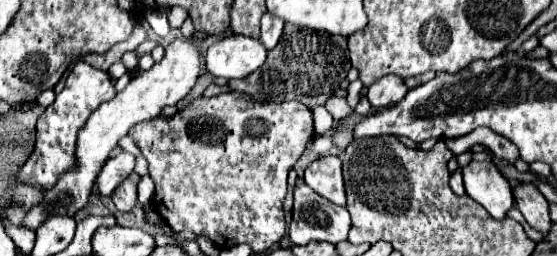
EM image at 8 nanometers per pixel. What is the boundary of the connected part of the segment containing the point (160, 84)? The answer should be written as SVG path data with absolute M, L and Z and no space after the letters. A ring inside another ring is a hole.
M182 38L174 40L166 48L162 62L156 62L148 72L134 74L130 84L122 92L118 92L110 102L102 104L98 110L90 114L88 122L84 124L84 130L80 130L76 140L76 170L60 174L60 184L44 192L44 198L26 212L22 226L28 230L36 230L50 216L74 216L80 208L84 208L100 168L110 158L110 152L118 146L120 138L124 138L128 130L138 122L154 120L162 114L166 106L178 104L196 84L200 70L202 70L202 56L198 46Z

